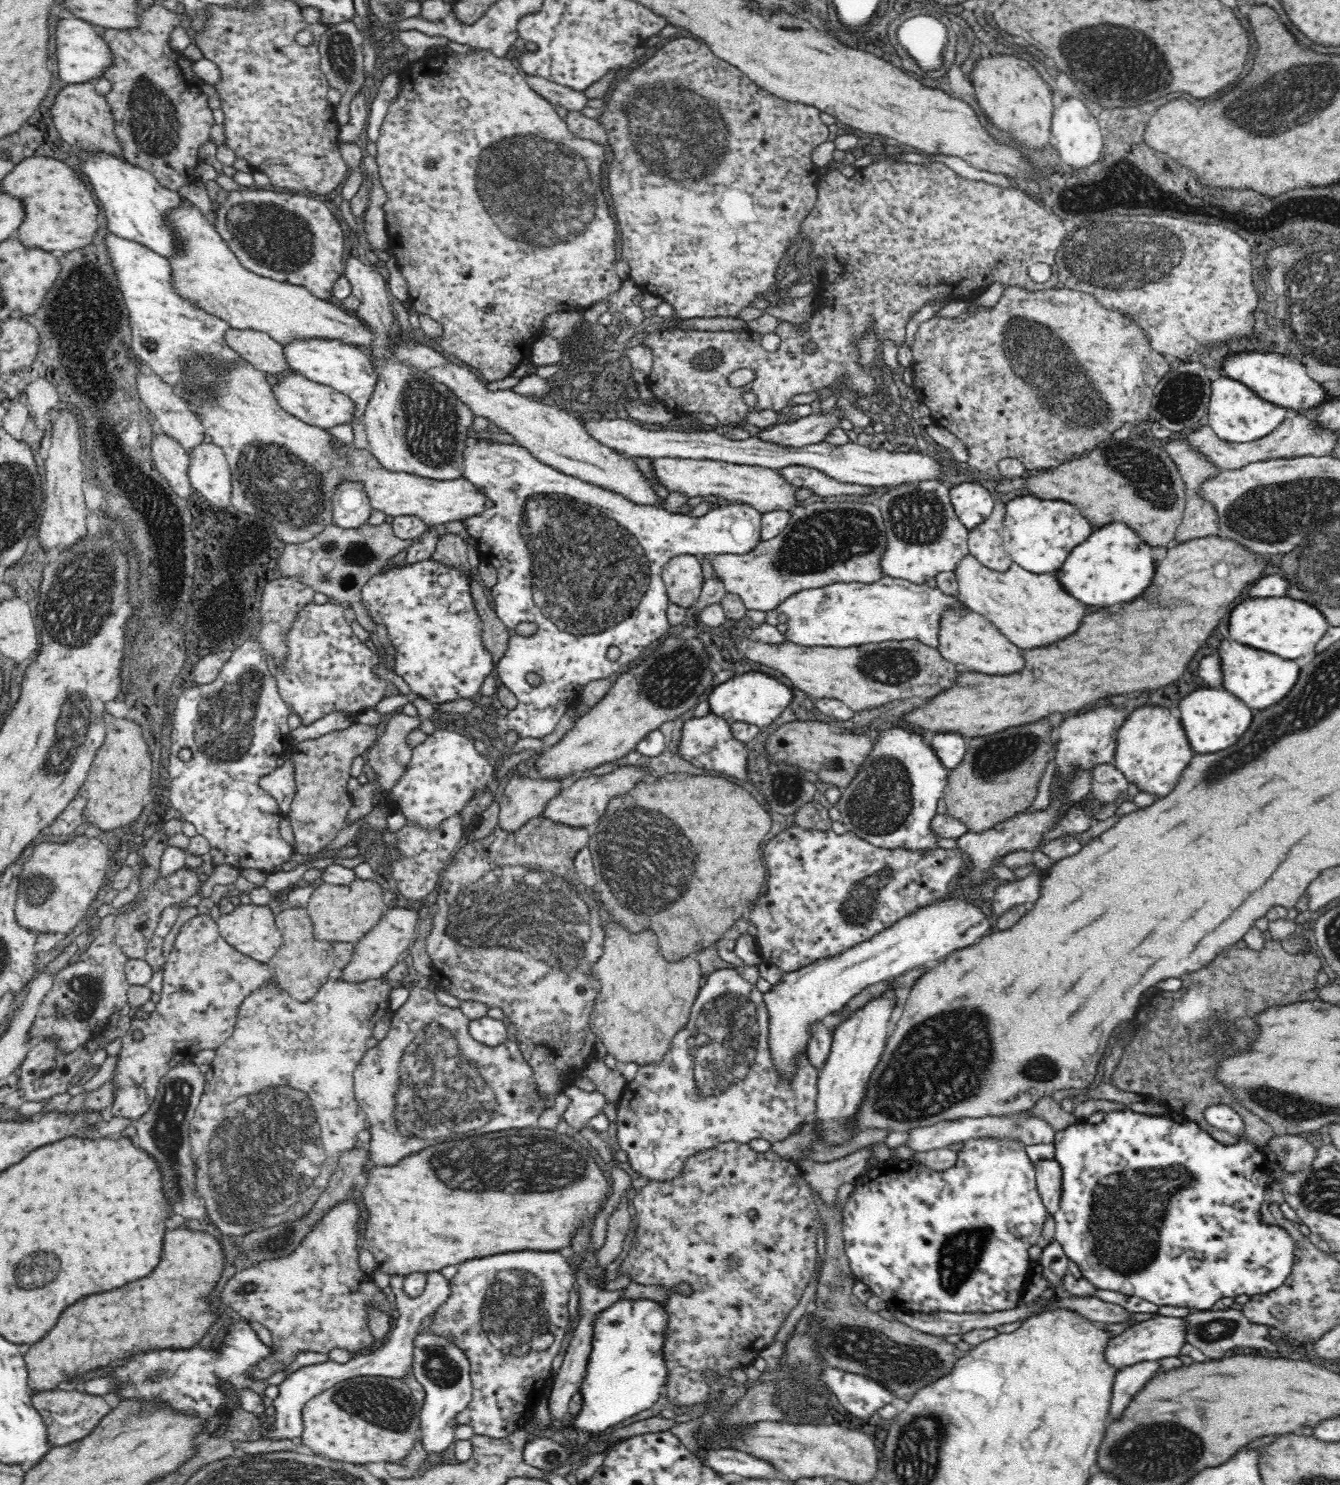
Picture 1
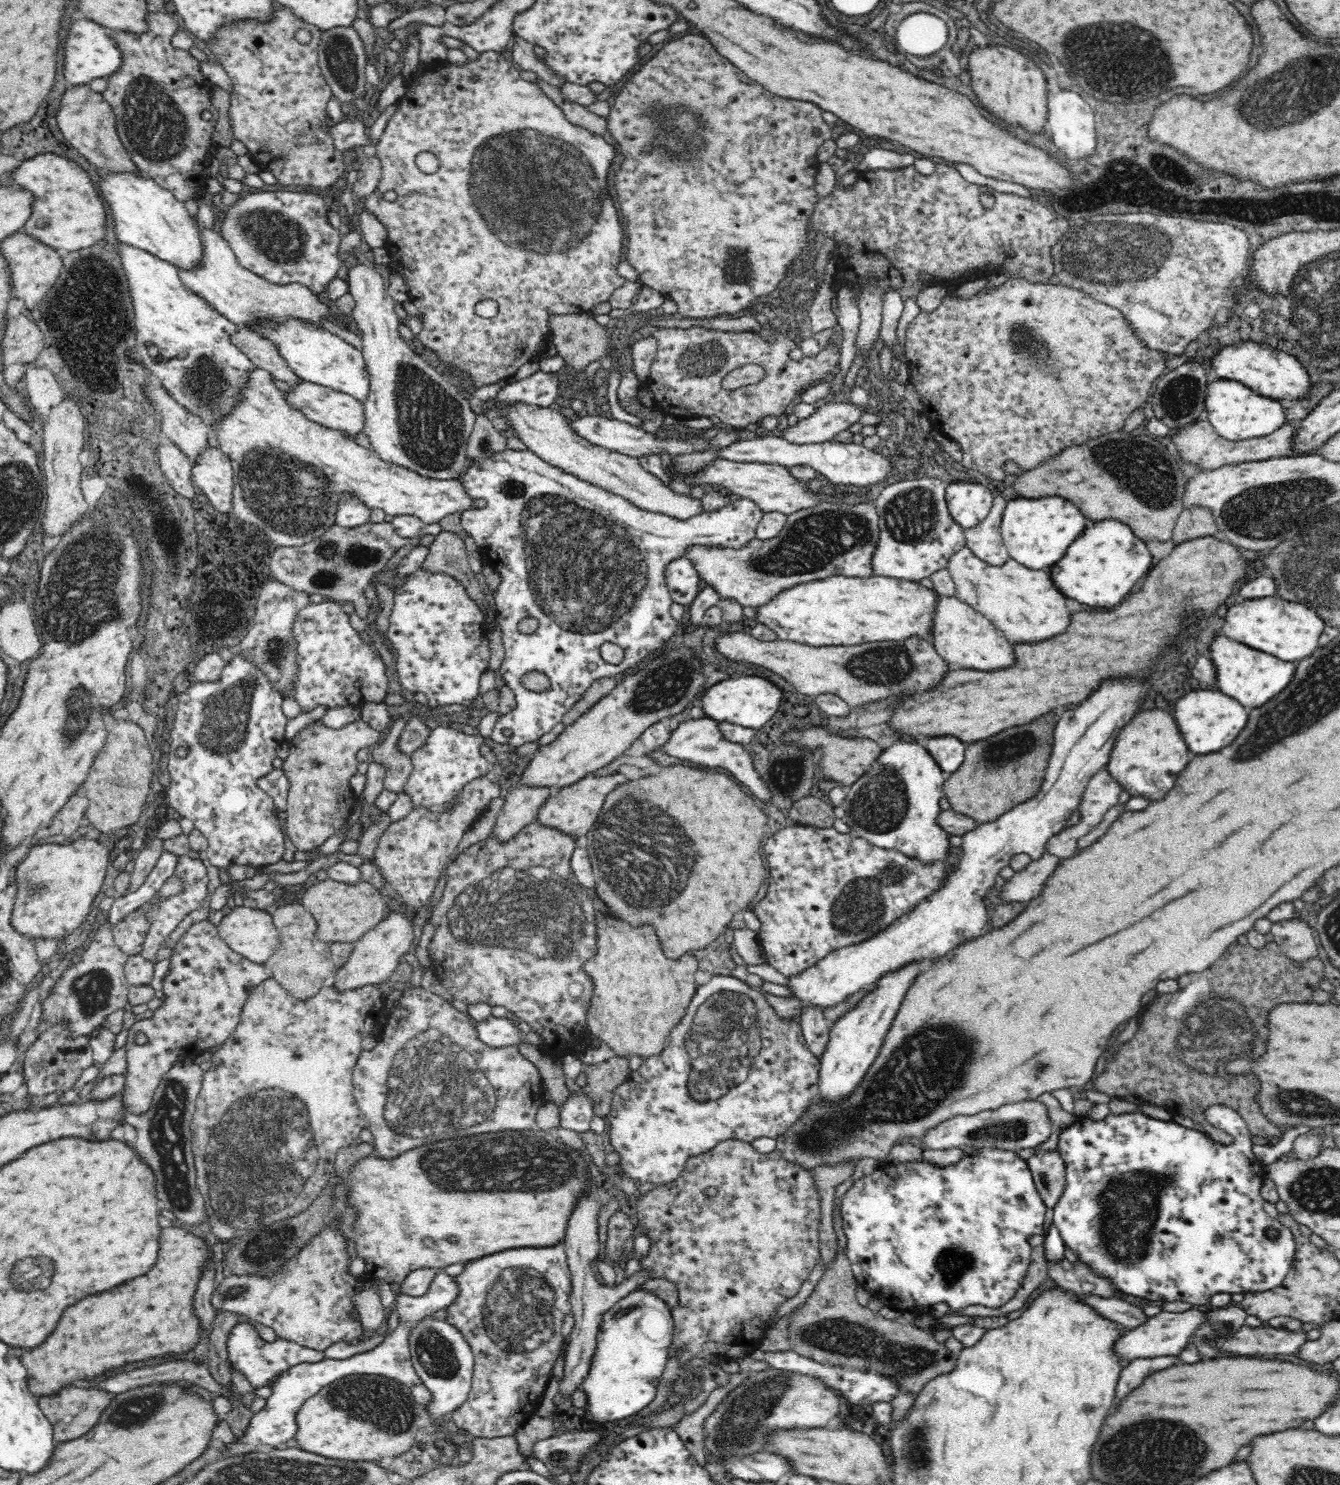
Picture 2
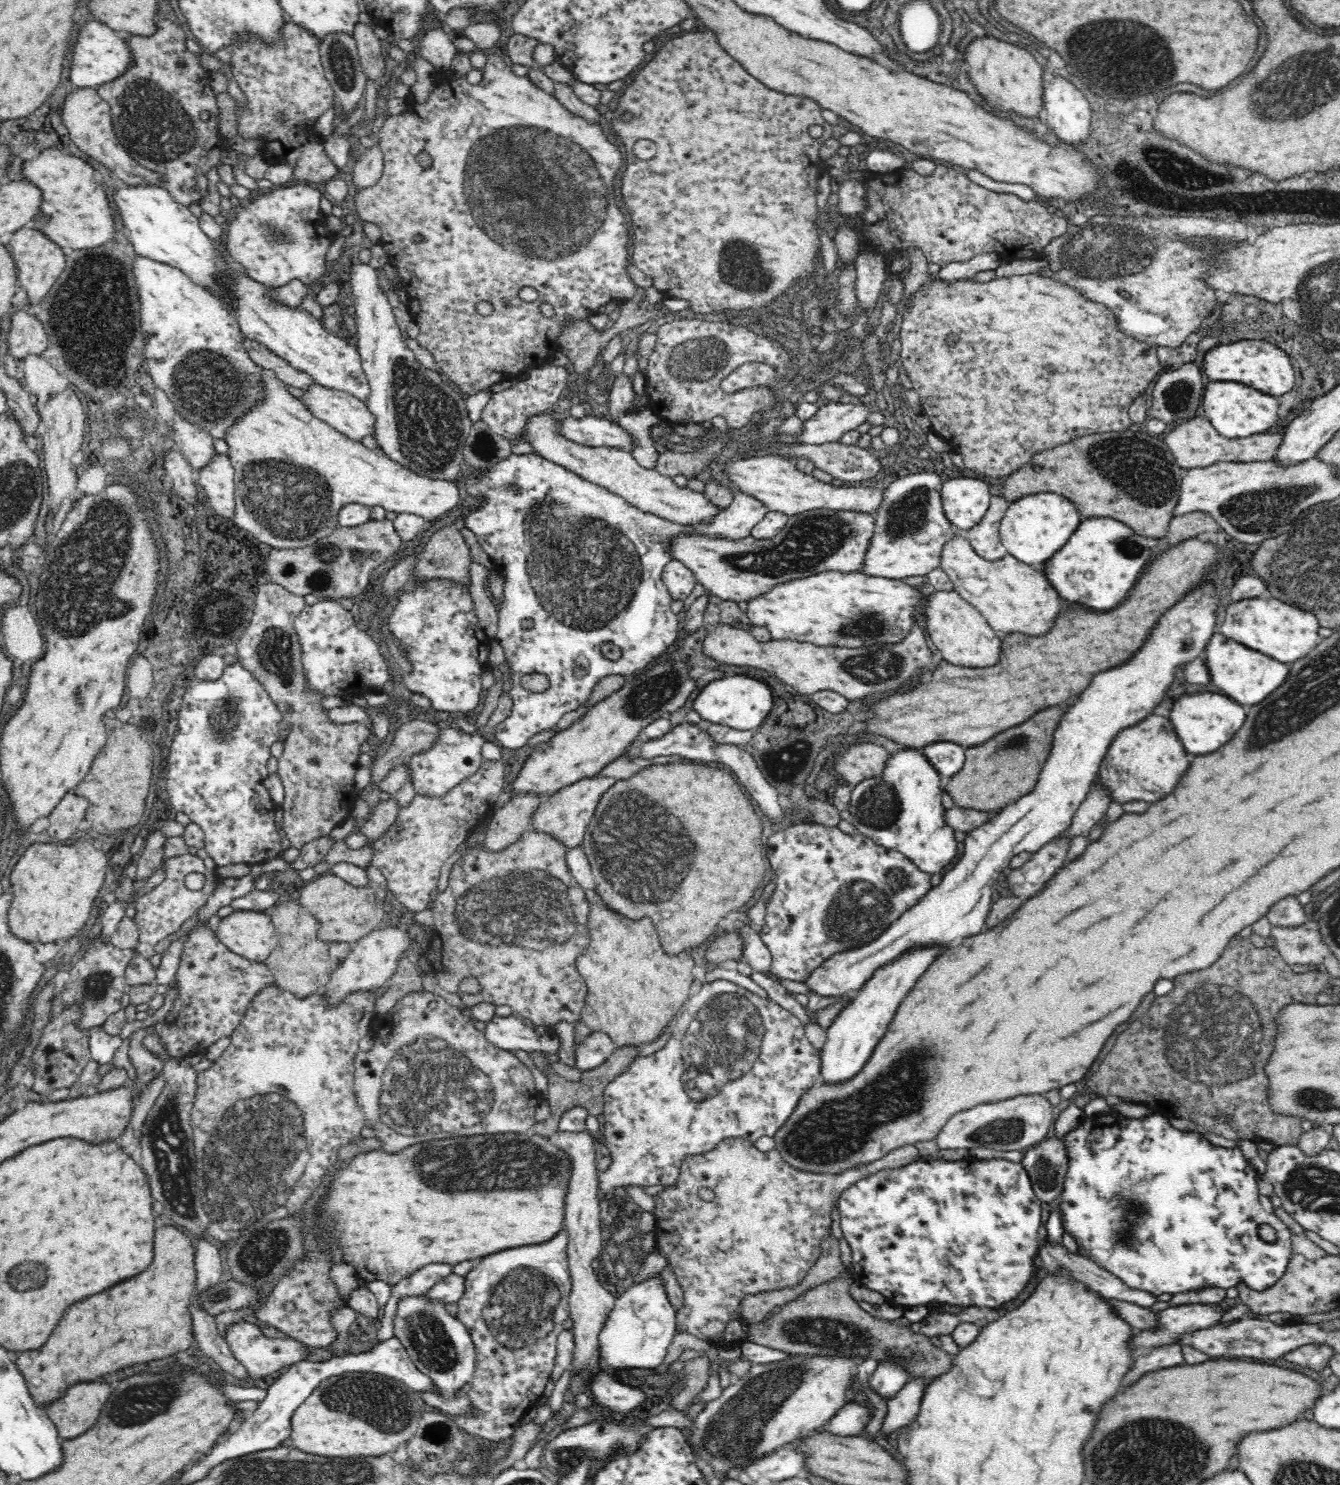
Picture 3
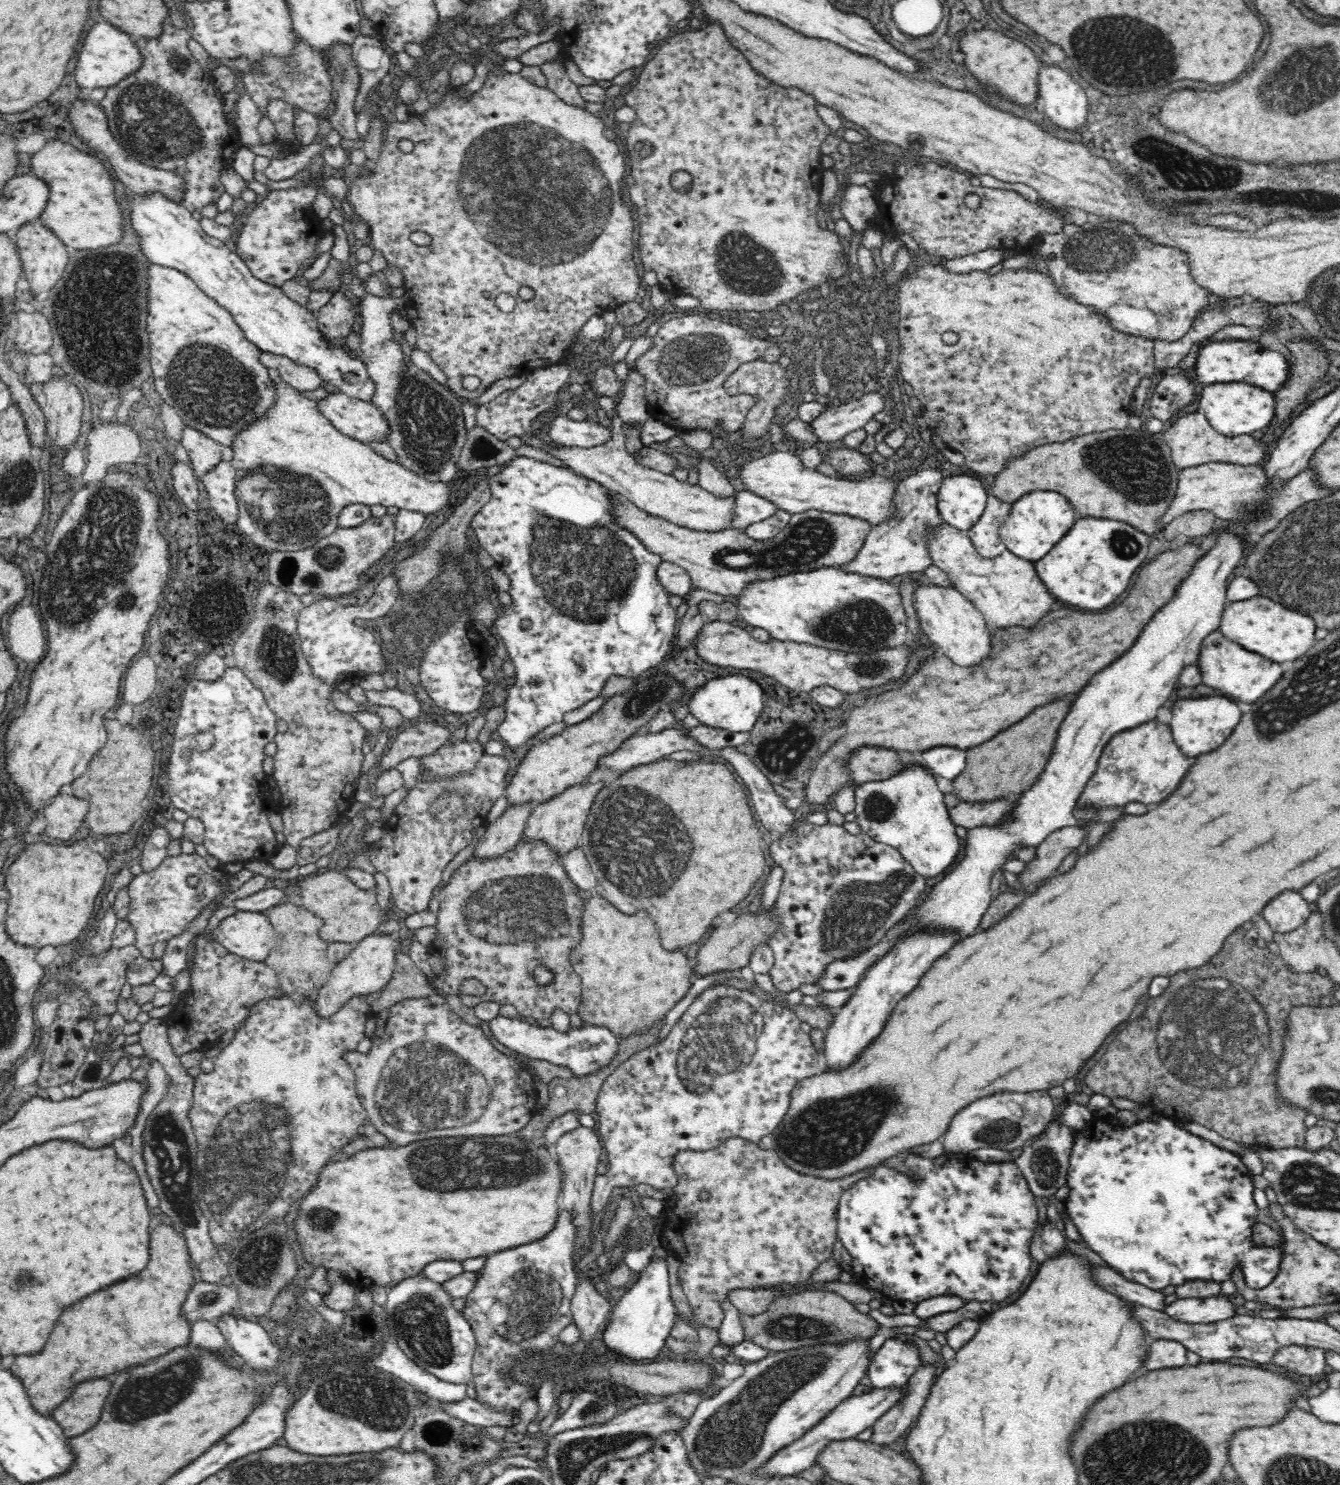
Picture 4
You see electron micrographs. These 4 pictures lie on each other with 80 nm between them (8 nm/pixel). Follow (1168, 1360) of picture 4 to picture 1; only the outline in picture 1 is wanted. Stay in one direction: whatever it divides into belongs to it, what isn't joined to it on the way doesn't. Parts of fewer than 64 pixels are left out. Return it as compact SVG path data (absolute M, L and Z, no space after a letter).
M1145 1360L1137 1363L1122 1368L1114 1376L1114 1390L1108 1420L1119 1417L1119 1414L1124 1410L1124 1406L1130 1402L1132 1396L1162 1367L1160 1361Z

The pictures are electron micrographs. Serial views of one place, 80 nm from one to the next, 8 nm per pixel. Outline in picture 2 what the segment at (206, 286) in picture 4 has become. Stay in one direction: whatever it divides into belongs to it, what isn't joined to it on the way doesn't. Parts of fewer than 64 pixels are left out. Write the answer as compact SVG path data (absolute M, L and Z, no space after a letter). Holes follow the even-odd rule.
M111 174L100 176L100 192L109 205L114 230L118 232L118 238L122 240L123 244L147 252L188 273L194 272L203 266L205 244L204 239L202 239L201 228L198 227L198 221L188 213L188 209L182 202L174 199L169 190L162 188L148 176ZM268 317L246 320L248 330L272 343L289 367L304 381L322 385L356 397L364 402L370 392L370 381L363 356L358 348L332 334L322 324L304 317L286 317L274 320Z

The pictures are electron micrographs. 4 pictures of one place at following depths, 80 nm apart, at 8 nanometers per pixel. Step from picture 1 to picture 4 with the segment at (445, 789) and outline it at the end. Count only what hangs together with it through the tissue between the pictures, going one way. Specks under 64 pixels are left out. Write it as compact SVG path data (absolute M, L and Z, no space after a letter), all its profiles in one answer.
M466 739L458 740L451 744L446 742L444 747L441 747L434 755L424 757L420 761L421 780L433 779L442 775L455 775L460 771L469 771L473 764L483 756L483 747L476 740L466 741Z

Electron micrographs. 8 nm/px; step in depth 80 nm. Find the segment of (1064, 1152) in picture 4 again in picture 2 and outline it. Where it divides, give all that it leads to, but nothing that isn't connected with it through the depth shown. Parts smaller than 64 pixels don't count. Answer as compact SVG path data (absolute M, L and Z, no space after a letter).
M1036 1150L1028 1160L1033 1181L1048 1208L1058 1202L1065 1187L1066 1164L1059 1150Z

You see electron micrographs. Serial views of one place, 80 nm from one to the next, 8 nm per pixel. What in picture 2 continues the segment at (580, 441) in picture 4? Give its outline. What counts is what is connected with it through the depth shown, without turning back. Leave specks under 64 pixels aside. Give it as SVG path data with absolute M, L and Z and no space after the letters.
M572 416L569 422L569 429L584 440L590 442L594 446L600 446L607 448L611 451L621 452L625 455L634 456L640 458L648 454L661 454L666 451L671 456L677 456L680 454L687 454L692 452L702 452L708 448L709 440L704 437L689 438L682 440L680 438L665 438L662 435L652 435L641 427L630 425L620 420L609 420L608 418L600 416L584 416L576 418Z

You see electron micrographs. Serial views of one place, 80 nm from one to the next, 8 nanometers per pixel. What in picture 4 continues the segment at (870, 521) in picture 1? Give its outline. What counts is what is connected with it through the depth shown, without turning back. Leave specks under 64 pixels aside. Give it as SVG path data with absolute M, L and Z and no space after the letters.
M606 488L605 492L607 493L611 522L634 535L648 552L659 556L662 561L681 566L690 575L692 586L724 597L738 596L740 589L747 581L769 579L787 572L806 572L807 569L821 566L838 567L853 559L871 529L865 520L855 519L846 514L832 514L812 509L792 514L782 532L772 540L756 541L748 538L744 530L736 529L736 527L720 532L695 531L638 508L624 495L614 492L612 489Z

